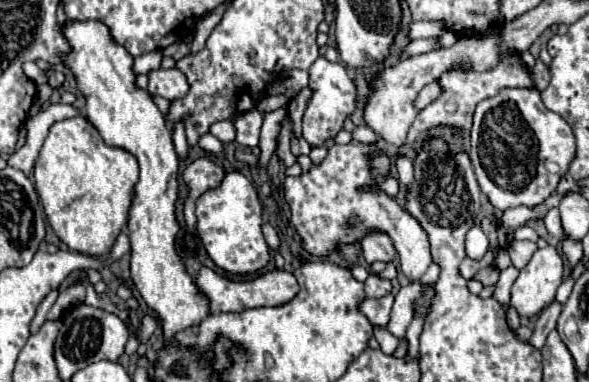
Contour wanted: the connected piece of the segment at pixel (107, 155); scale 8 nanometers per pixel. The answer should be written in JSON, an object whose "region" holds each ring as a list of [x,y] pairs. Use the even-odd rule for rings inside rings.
{"region":[[[82,114],[54,122],[50,126],[50,134],[44,140],[44,146],[34,164],[34,186],[52,230],[70,250],[88,256],[108,254],[116,236],[126,228],[126,216],[132,200],[132,186],[136,184],[136,180],[138,180],[136,158],[128,150],[108,146],[102,140],[100,132]]]}

